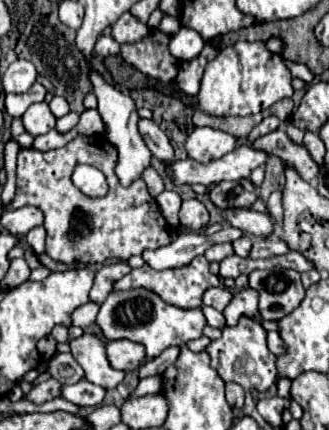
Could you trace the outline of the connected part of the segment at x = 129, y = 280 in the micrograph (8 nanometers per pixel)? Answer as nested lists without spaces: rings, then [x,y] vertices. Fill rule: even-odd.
[[[197,256],[197,258],[193,258],[187,266],[169,268],[169,270],[163,270],[163,272],[157,272],[157,270],[153,270],[151,266],[143,264],[141,268],[131,270],[131,272],[125,274],[121,280],[117,280],[117,282],[113,284],[113,290],[145,288],[145,290],[155,292],[155,294],[157,294],[163,302],[167,302],[167,304],[173,304],[173,306],[179,306],[179,308],[197,308],[197,306],[201,306],[201,298],[203,298],[205,290],[211,288],[211,286],[219,286],[219,284],[221,284],[221,280],[219,280],[219,276],[211,274],[207,258],[205,258],[205,256]]]

